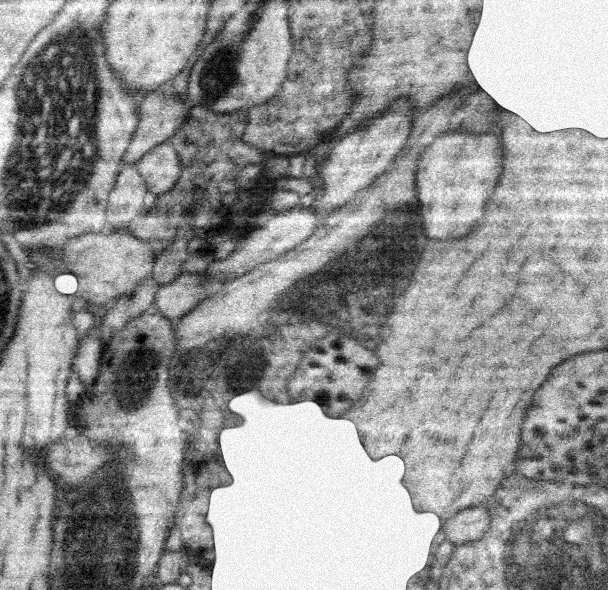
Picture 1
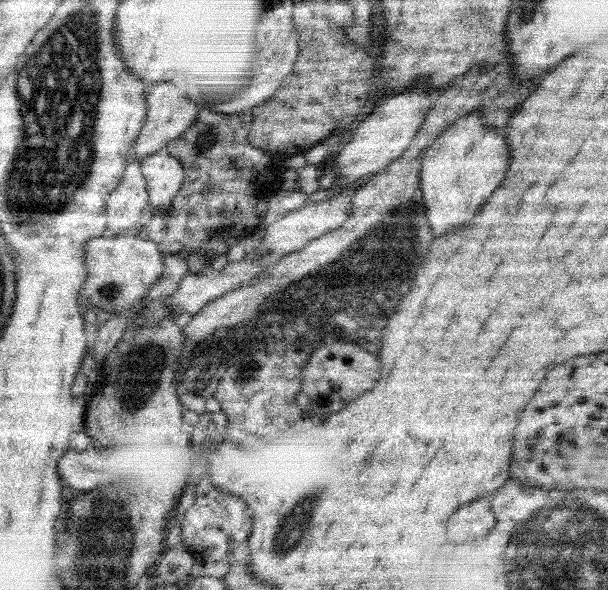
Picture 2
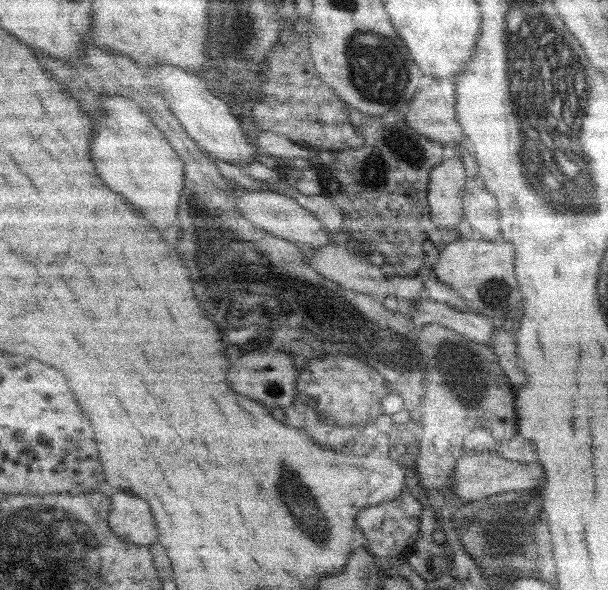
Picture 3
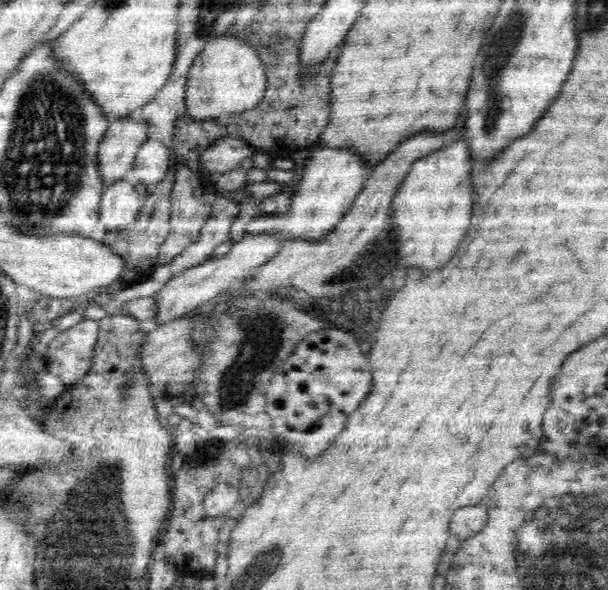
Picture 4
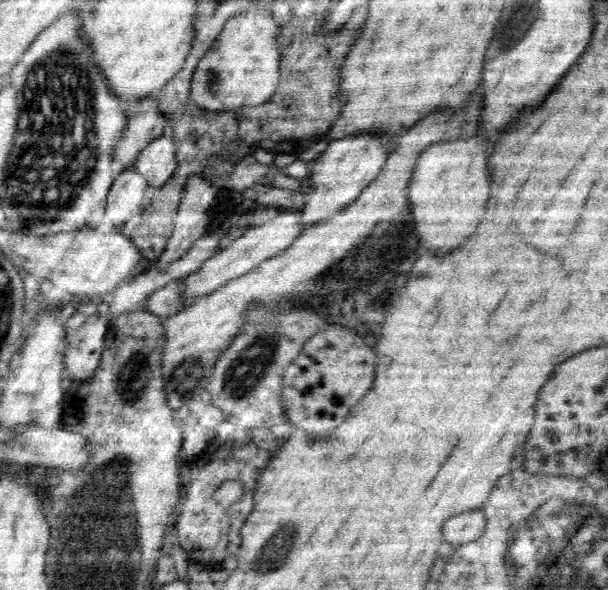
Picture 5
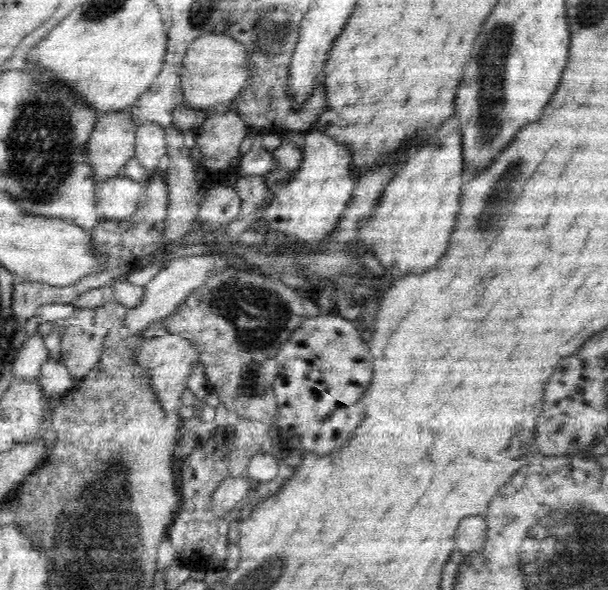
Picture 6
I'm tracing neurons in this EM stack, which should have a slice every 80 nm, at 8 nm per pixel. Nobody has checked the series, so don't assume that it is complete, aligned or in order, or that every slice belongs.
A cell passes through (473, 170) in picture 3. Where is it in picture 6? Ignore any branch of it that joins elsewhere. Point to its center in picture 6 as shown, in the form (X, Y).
(120, 197)

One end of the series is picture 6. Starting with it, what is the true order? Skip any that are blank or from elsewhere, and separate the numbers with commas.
6, 4, 5, 1, 2, 3

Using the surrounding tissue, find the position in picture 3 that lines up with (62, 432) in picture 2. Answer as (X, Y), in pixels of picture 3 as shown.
(545, 432)

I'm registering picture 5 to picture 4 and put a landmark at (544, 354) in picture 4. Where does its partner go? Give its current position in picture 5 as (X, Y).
(538, 362)

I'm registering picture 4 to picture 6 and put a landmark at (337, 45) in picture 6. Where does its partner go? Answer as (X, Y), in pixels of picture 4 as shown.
(339, 55)

